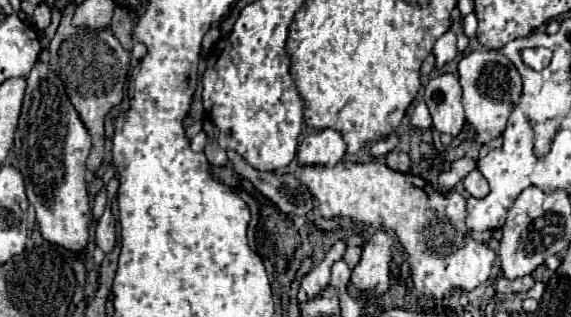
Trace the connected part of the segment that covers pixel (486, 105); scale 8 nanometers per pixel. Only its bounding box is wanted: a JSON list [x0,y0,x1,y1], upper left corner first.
[458,50,522,144]

